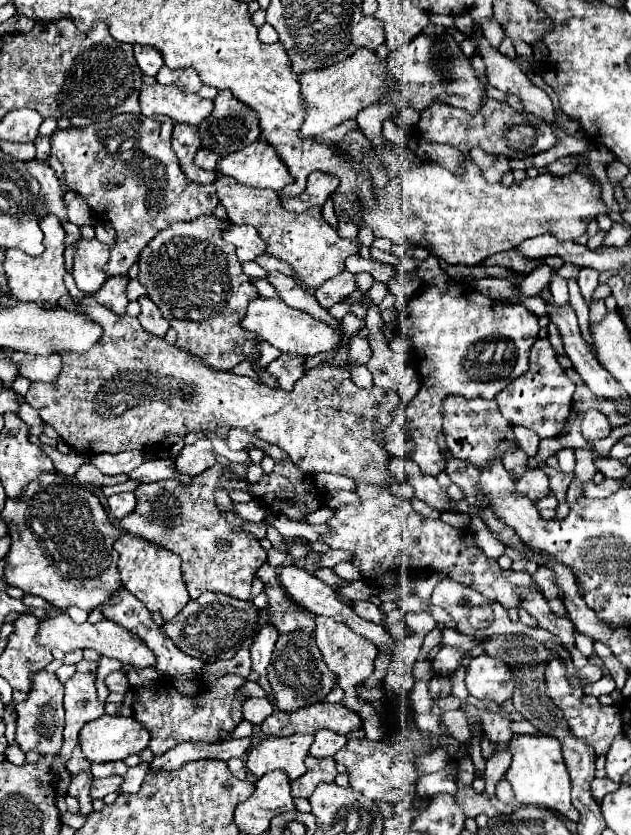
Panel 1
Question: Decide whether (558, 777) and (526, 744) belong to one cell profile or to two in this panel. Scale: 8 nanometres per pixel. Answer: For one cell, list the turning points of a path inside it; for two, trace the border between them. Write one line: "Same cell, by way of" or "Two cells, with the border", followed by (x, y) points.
Same cell, by way of (543, 760)

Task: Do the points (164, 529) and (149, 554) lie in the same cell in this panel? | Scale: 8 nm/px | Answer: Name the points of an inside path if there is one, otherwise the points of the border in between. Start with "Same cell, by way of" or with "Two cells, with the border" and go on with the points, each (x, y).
Two cells, with the border (122, 532), (127, 532), (129, 535), (139, 539), (144, 539), (146, 542), (153, 543), (153, 545), (166, 547), (175, 555), (181, 557), (183, 575)

